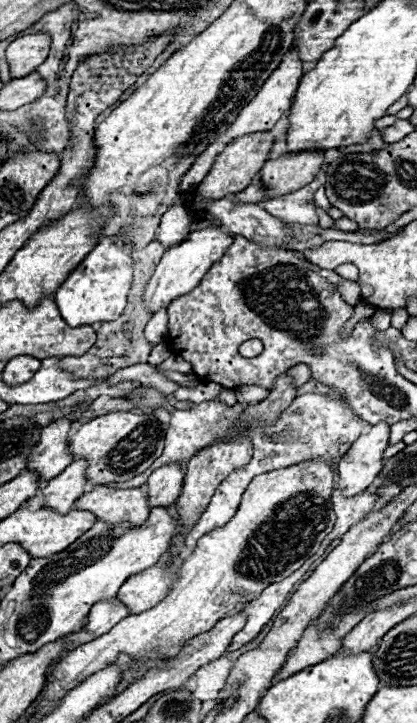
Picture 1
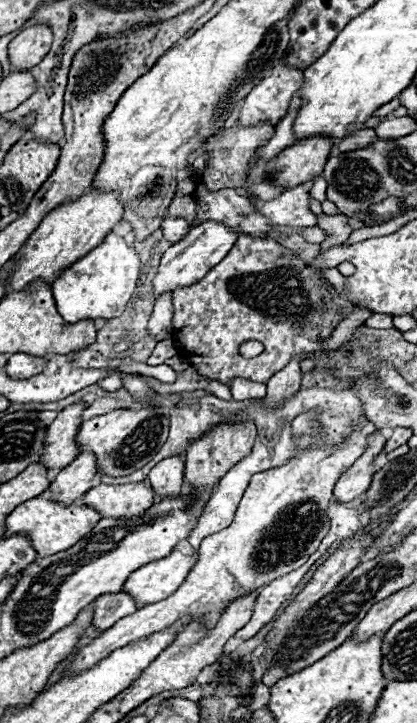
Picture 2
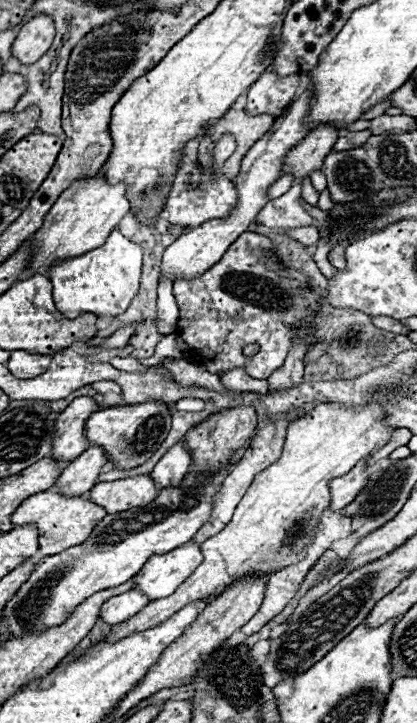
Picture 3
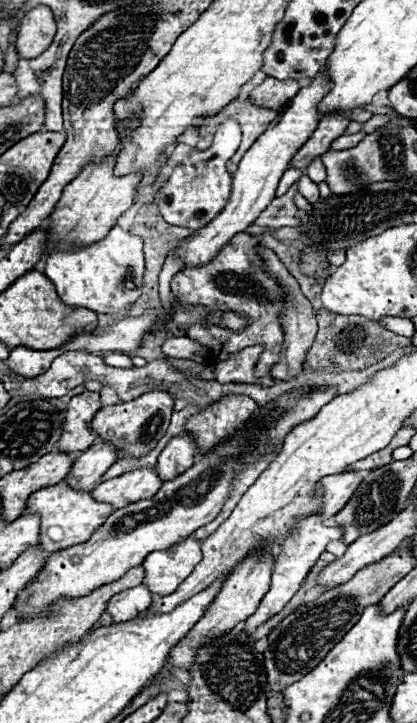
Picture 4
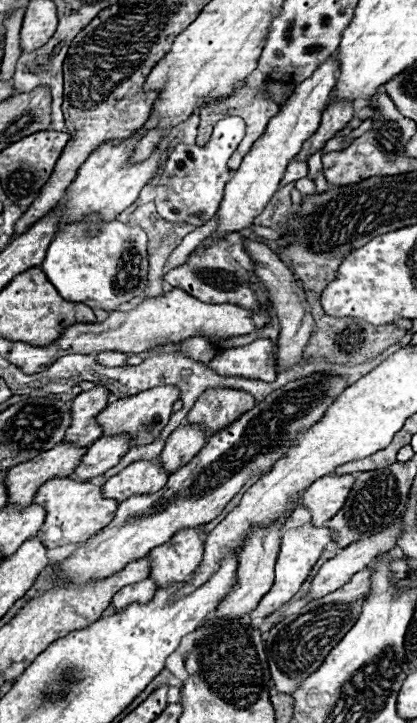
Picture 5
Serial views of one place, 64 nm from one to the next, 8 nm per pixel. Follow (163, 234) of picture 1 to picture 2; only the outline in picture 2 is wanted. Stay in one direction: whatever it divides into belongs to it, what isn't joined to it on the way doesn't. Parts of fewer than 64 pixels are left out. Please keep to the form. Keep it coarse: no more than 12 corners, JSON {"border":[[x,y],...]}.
{"border":[[166,216],[162,222],[164,238],[176,242],[188,232],[184,218]]}

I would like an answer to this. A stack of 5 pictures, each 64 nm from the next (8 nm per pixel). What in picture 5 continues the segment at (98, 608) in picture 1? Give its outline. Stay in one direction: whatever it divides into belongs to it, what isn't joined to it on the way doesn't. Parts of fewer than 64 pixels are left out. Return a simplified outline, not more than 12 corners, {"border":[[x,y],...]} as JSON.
{"border":[[148,576],[116,592],[112,604],[120,612],[130,602],[146,602],[156,592]]}

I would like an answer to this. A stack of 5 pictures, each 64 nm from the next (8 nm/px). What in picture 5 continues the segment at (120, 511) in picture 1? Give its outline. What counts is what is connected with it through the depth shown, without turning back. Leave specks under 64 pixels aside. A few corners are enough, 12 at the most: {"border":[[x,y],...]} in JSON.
{"border":[[138,460],[102,486],[118,502],[168,482],[158,460]]}

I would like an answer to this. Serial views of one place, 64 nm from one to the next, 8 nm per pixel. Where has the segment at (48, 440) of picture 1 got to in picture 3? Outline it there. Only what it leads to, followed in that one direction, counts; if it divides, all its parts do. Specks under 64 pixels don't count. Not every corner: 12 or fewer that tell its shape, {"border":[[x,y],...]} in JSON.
{"border":[[74,398],[56,420],[52,458],[70,462],[90,446],[84,424],[98,402]]}

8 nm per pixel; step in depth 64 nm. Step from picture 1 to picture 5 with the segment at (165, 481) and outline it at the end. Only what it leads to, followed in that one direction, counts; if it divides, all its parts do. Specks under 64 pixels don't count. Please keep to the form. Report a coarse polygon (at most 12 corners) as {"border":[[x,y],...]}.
{"border":[[184,424],[168,436],[158,460],[168,474],[206,444],[204,428]]}

